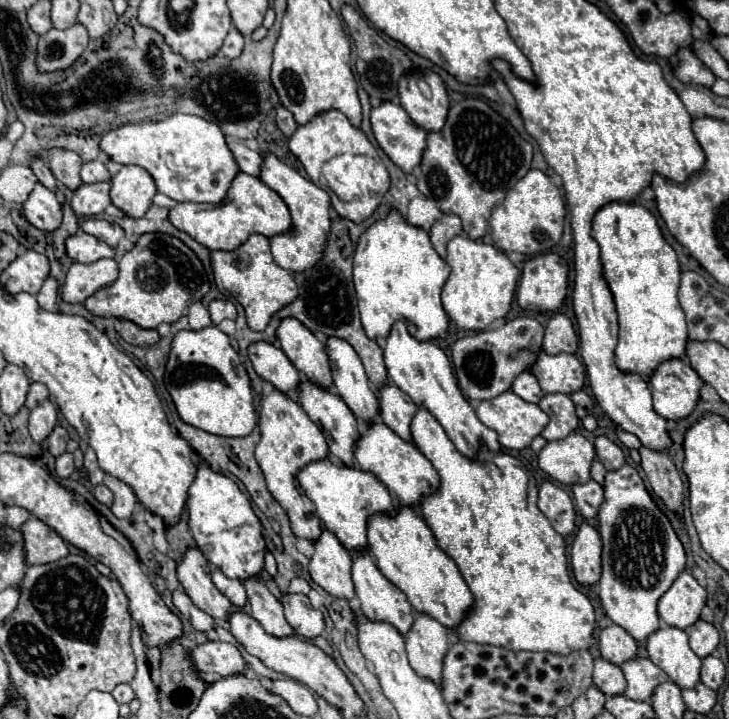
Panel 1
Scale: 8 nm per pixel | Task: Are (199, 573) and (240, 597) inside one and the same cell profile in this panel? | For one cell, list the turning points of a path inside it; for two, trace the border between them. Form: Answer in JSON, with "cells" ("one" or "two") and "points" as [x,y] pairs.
{"cells":"two","points":[[212,571],[211,577],[215,587],[235,607],[238,607],[238,610]]}

